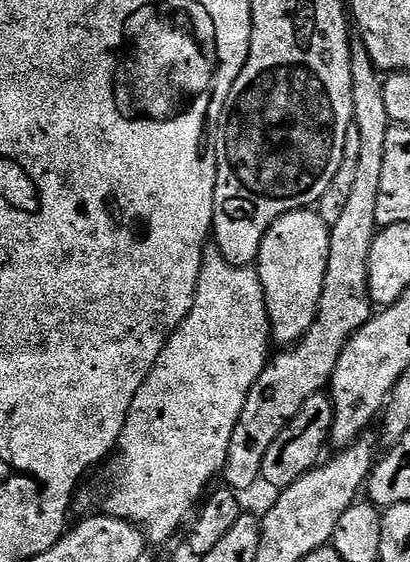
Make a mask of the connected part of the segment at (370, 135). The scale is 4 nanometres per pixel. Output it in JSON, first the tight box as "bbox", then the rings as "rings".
{"bbox":[221,36,392,492],"rings":[[[355,36],[351,40],[351,75],[353,76],[353,125],[361,132],[361,153],[357,160],[357,173],[353,188],[349,195],[347,207],[343,214],[329,229],[329,260],[325,268],[325,284],[321,288],[321,300],[317,308],[317,316],[313,324],[299,338],[299,341],[288,345],[268,361],[267,366],[257,376],[257,384],[249,388],[249,396],[245,400],[245,408],[241,408],[241,416],[237,420],[237,428],[233,428],[233,436],[229,439],[229,452],[225,456],[225,464],[221,471],[226,485],[236,492],[251,490],[263,477],[261,464],[265,464],[265,452],[281,436],[281,428],[301,412],[305,400],[314,394],[322,394],[330,387],[333,368],[337,368],[337,360],[341,360],[341,352],[345,344],[371,319],[373,303],[369,292],[369,248],[377,233],[377,192],[381,192],[381,172],[385,169],[385,136],[389,136],[392,120],[385,108],[385,92],[383,91],[384,75],[375,67],[362,38]]]}

